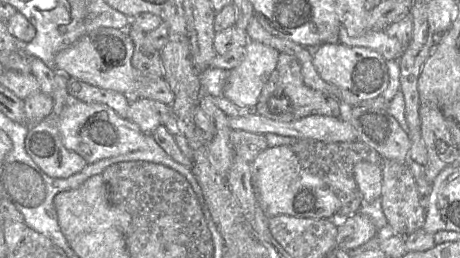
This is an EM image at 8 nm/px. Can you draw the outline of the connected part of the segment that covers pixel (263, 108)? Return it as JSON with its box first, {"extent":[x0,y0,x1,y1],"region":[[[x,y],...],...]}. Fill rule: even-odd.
{"extent":[256,53,345,122],"region":[[[280,53],[276,68],[261,91],[256,112],[269,119],[290,122],[311,115],[343,117],[345,106],[335,98],[308,87],[303,81],[298,60],[292,55]]]}

